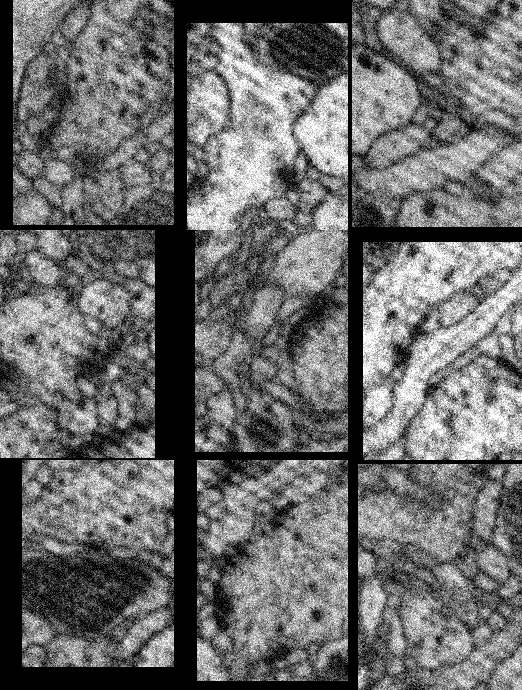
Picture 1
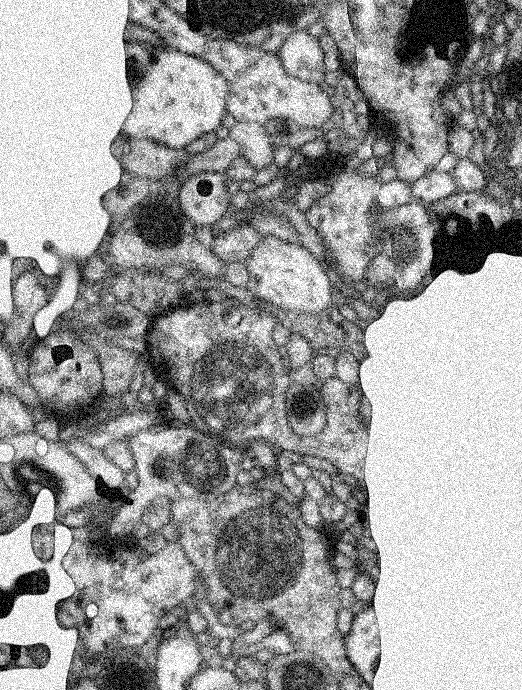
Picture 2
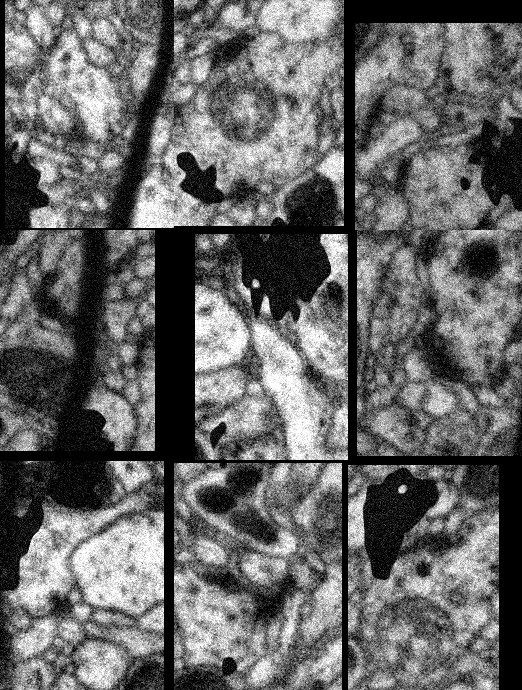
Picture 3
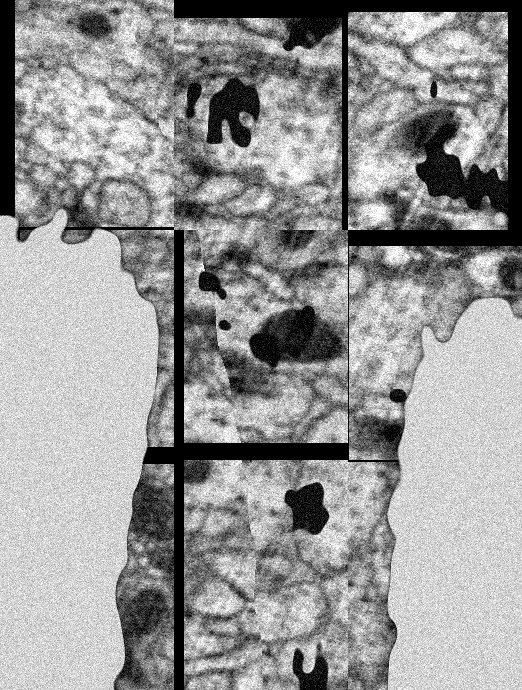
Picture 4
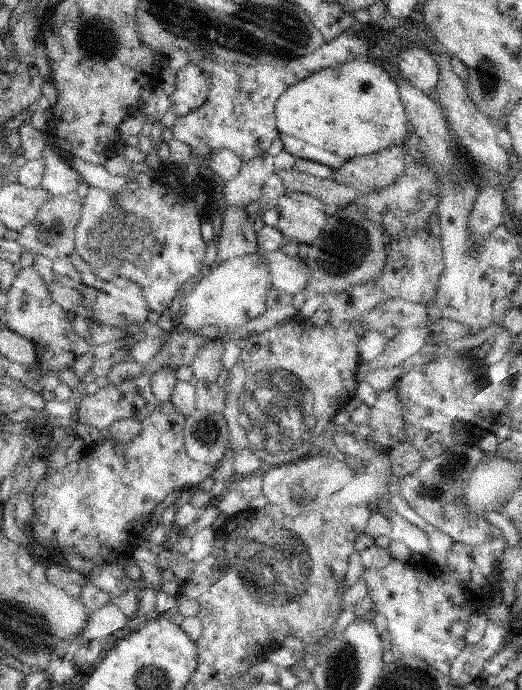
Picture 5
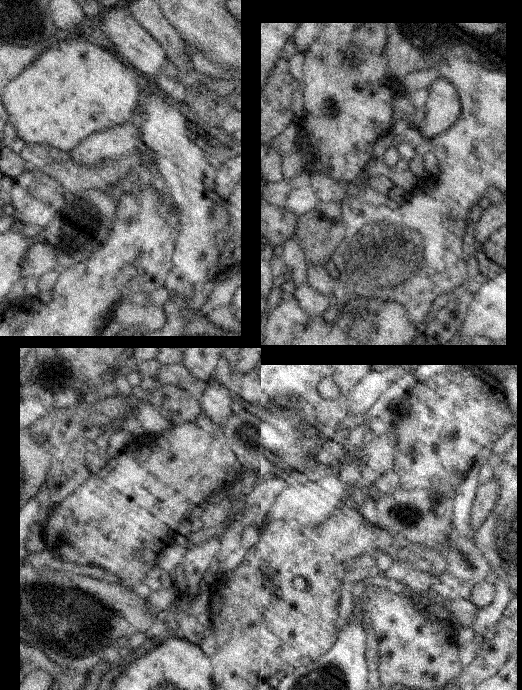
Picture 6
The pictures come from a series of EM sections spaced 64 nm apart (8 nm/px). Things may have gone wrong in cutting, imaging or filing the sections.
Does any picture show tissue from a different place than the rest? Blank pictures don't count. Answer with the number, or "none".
4

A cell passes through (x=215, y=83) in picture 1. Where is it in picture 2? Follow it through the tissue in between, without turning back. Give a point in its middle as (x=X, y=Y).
(x=300, y=55)

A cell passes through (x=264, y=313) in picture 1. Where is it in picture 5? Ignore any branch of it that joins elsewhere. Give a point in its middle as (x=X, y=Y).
(x=208, y=364)

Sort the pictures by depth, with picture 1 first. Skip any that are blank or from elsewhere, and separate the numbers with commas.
1, 6, 3, 5, 2

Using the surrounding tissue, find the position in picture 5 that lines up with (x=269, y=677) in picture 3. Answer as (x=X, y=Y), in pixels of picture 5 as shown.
(x=476, y=669)

